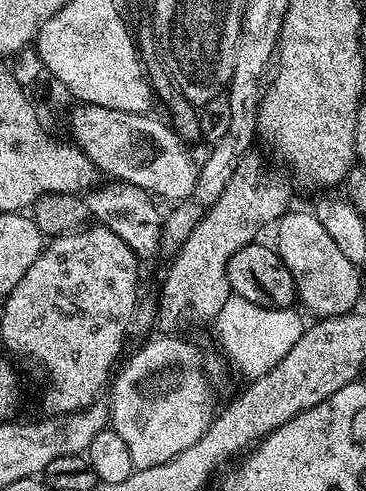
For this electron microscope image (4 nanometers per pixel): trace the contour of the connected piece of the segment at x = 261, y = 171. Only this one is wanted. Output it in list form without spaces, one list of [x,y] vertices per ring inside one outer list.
[[[244,154],[240,157],[236,169],[233,170],[233,176],[225,186],[224,193],[217,198],[217,202],[211,208],[206,209],[204,216],[197,222],[196,228],[170,261],[171,269],[168,270],[167,277],[159,288],[157,324],[159,322],[163,327],[160,329],[175,330],[178,324],[183,324],[186,320],[214,321],[215,316],[221,314],[221,306],[225,306],[227,299],[233,295],[227,277],[229,258],[233,258],[233,254],[237,254],[241,246],[252,243],[258,237],[255,235],[266,224],[274,225],[279,217],[288,211],[286,178],[273,172],[261,157],[251,155]]]

